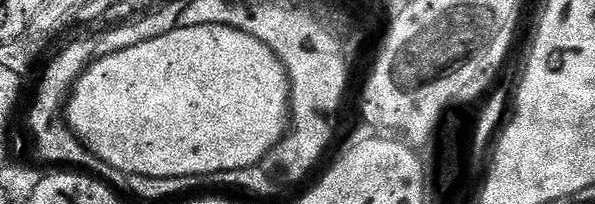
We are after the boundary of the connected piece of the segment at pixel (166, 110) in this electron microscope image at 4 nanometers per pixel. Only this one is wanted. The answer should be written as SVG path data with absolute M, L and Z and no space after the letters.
M178 25L175 30L168 32L164 36L159 36L158 39L148 40L144 43L136 44L134 47L126 48L124 51L114 52L113 55L108 55L105 58L97 58L91 65L85 69L84 73L76 79L76 85L70 91L70 97L66 102L66 125L86 151L91 151L94 157L98 160L105 161L106 164L114 169L120 169L126 175L142 176L143 178L189 178L190 176L202 176L203 174L219 174L223 170L245 170L251 166L260 166L264 159L279 142L284 139L285 134L290 129L290 115L292 113L292 84L288 80L288 74L284 70L284 65L278 60L276 53L266 44L262 44L252 34L247 34L241 30L235 30L229 26L182 26Z

